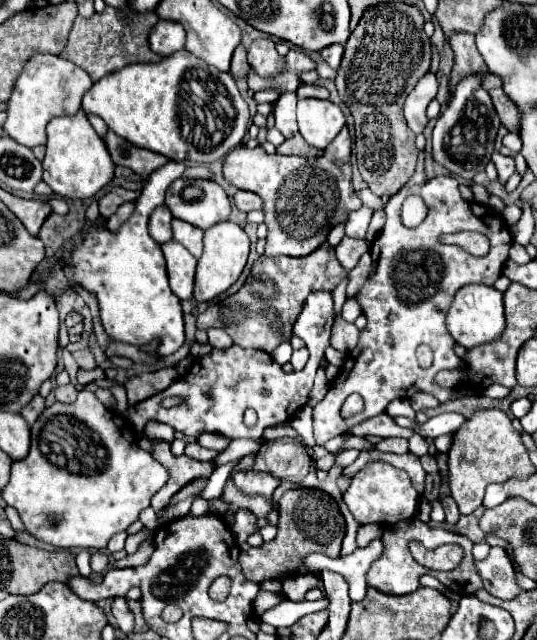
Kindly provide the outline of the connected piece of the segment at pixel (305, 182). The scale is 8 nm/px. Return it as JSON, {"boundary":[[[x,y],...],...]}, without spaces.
{"boundary":[[[344,127],[336,139],[326,147],[324,155],[304,159],[294,155],[268,155],[262,147],[236,147],[224,161],[224,179],[236,189],[252,191],[262,197],[264,223],[268,227],[266,255],[288,255],[304,257],[316,251],[330,229],[342,223],[348,213],[362,207],[352,187],[352,165],[350,165],[352,141],[348,127]]]}

